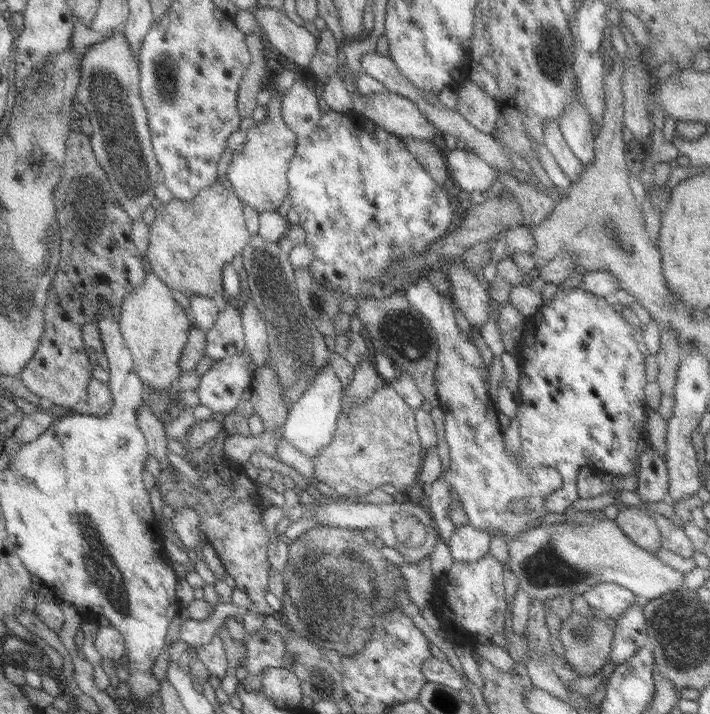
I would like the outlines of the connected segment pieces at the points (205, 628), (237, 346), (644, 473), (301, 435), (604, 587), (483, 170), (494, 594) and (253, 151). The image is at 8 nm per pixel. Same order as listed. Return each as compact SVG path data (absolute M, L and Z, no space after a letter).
M218 603L205 620L183 620L179 626L179 639L187 646L201 648L217 632L218 627L228 618L242 616L246 611L229 604Z
M225 303L225 309L218 312L213 326L204 333L206 356L214 361L221 360L225 356L241 354L244 348L242 324L240 313L229 303Z
M648 448L637 457L637 494L643 502L657 503L667 501L667 475L664 459L653 454Z
M326 364L316 372L311 383L307 383L307 387L299 399L288 409L286 421L280 428L282 438L307 458L311 459L317 456L318 452L333 440L336 420L341 413L342 392L339 379L334 375L331 367Z
M600 583L585 590L582 600L595 614L617 620L623 611L640 601L627 590L613 584Z
M454 149L447 154L445 161L446 171L453 178L455 186L473 197L488 190L493 181L498 179L497 171L474 153Z
M488 552L471 562L453 562L444 574L447 586L443 590L443 625L445 640L455 645L473 647L477 635L490 638L504 630L504 614L508 605L503 588L503 565Z
M270 81L271 97L264 107L266 114L261 122L245 132L245 141L236 152L231 154L231 160L226 172L229 187L242 204L246 204L259 212L273 212L281 204L287 192L287 176L289 162L295 152L296 139L281 121L280 98Z

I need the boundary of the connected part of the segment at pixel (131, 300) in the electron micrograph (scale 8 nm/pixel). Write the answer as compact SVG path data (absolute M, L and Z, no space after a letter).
M144 268L145 276L143 282L136 286L128 295L121 301L120 313L118 320L118 329L126 347L129 349L132 364L135 374L142 384L146 384L149 388L159 392L160 390L176 387L177 378L182 374L179 366L179 357L187 340L188 331L191 329L190 320L185 315L183 308L178 305L171 297L170 288L167 288L163 281L159 280L158 276L150 273L147 268Z

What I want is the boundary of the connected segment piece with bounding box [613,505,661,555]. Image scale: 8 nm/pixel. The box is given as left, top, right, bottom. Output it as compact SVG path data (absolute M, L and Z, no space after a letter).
M618 505L614 523L635 546L655 555L660 543L660 532L655 521L643 509Z

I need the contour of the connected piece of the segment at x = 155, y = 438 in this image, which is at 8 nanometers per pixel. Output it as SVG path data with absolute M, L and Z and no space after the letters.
M142 404L136 410L136 423L144 436L147 454L155 458L161 469L172 467L167 458L166 434L159 419Z

